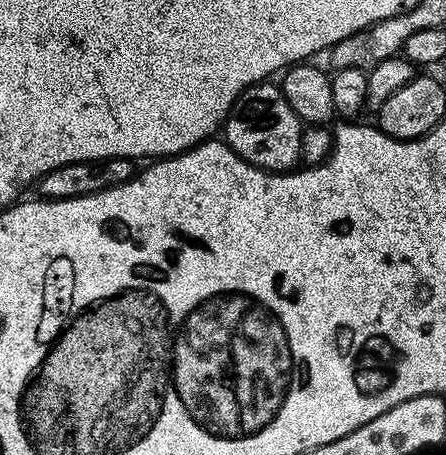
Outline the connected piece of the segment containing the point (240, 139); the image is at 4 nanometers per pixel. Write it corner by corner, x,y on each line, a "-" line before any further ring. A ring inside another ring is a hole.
274,82
253,84
245,88
238,100
230,107
230,114
224,125
225,143
240,158
267,172
288,172
301,161
300,138
304,125
298,115
288,106
281,87

